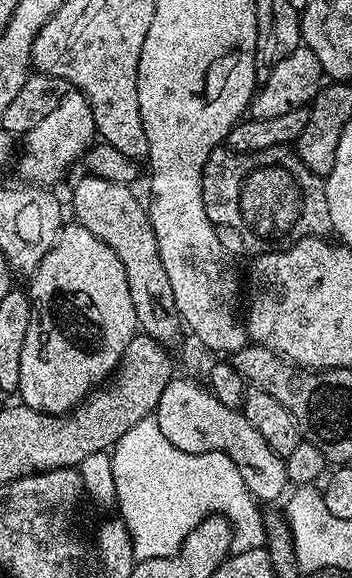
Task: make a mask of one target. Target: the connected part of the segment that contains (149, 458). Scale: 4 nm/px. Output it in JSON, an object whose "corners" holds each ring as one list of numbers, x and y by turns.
{"corners":[[153,418,137,422,133,430,121,434,115,447,109,452,113,462,113,486,115,487,115,504,119,508,118,515,131,535,131,548,135,552,136,561,149,558,165,558,172,556,183,547,185,538,201,521,218,514,231,526,233,533,231,546,235,552,253,550,266,545,267,532,263,529,264,515,259,512,260,505,254,496,249,494,245,482,241,482,241,474,237,466,223,452,206,452,205,454,185,454,185,450,177,450,173,442,169,442,157,426]]}

